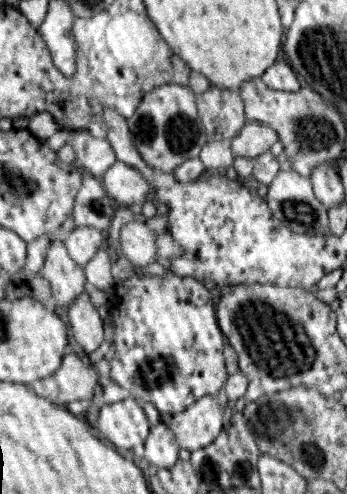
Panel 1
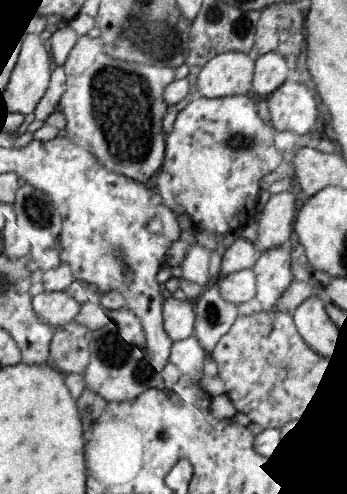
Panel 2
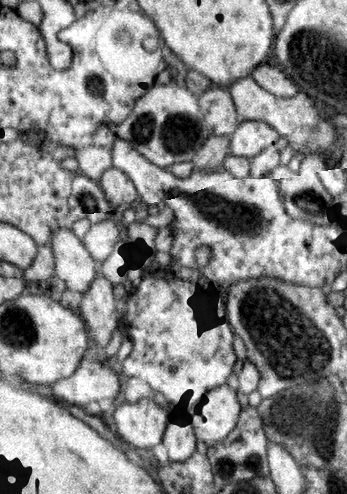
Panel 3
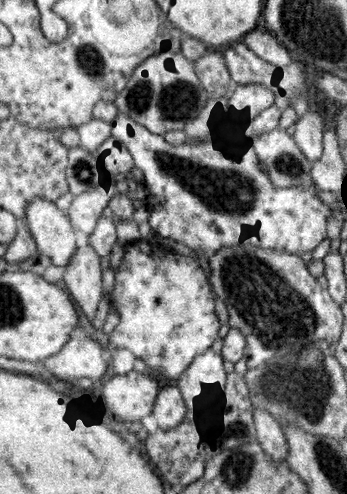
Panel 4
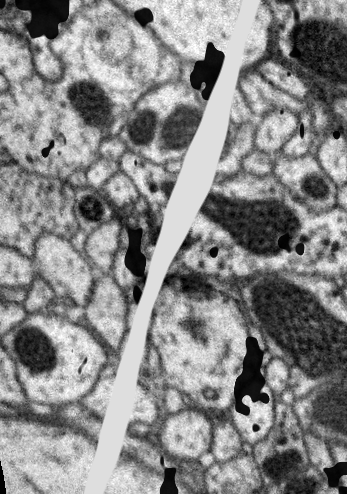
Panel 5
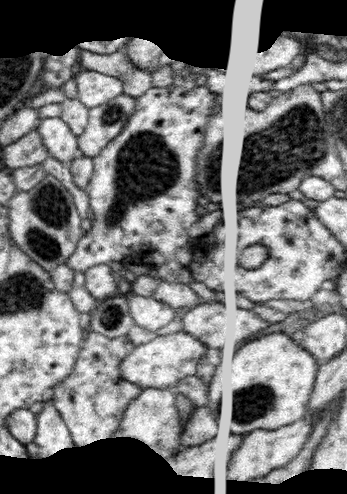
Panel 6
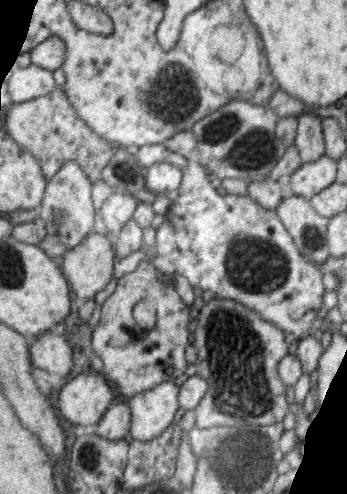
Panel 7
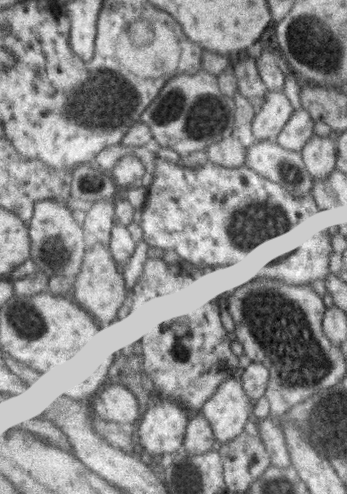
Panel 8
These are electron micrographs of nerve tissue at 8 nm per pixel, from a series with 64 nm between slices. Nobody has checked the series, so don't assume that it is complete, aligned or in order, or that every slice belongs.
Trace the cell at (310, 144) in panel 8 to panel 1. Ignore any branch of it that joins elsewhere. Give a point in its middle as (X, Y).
(327, 184)

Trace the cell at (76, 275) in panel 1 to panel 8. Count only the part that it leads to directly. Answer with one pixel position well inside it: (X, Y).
(57, 236)

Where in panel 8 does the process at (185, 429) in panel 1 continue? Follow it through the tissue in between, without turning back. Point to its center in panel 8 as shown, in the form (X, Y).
(228, 409)

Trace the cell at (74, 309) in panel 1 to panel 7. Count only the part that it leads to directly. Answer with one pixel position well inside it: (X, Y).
(89, 268)

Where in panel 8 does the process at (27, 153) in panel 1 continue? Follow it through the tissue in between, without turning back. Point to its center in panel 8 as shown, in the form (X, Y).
(5, 181)

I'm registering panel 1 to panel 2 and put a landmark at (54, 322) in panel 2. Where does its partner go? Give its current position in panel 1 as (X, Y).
(250, 125)

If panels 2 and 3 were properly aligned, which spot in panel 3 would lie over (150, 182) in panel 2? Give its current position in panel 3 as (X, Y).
(225, 288)

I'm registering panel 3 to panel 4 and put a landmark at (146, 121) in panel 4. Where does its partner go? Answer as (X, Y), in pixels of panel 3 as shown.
(151, 152)

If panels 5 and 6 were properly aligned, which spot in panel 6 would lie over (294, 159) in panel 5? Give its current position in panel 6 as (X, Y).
(88, 129)

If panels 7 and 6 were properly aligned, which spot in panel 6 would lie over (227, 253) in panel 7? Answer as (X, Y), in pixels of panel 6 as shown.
(144, 192)

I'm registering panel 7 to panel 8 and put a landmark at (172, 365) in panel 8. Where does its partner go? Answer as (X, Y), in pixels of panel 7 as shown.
(124, 346)

